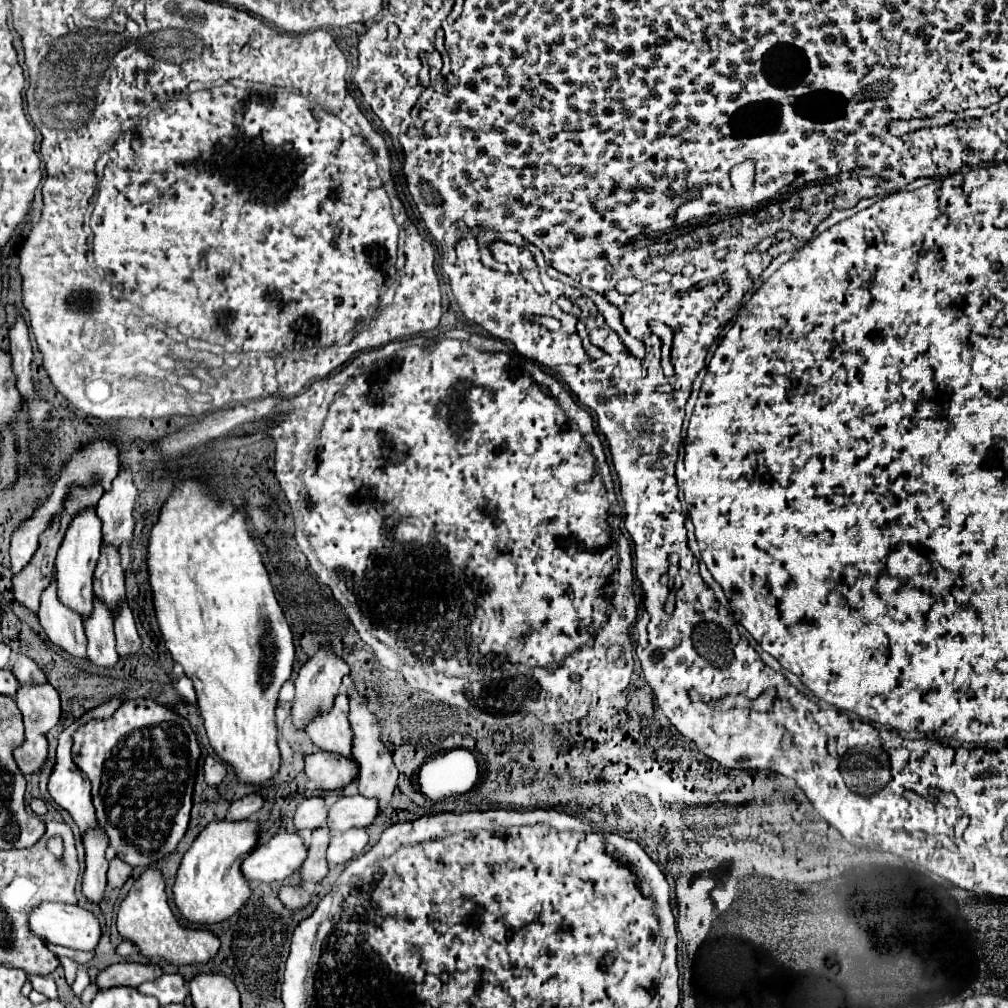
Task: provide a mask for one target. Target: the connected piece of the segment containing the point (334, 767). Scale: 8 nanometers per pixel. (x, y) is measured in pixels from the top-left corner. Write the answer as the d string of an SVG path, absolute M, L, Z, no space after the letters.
M317 752L305 758L305 772L319 790L341 790L359 776L359 764L333 752Z

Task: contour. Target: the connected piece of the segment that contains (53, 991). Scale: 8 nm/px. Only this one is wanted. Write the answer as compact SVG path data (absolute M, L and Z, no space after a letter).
M29 976L29 980L33 982L33 988L35 988L37 992L41 992L43 996L47 996L49 1000L55 1000L55 998L57 998L57 986L55 986L55 982L53 982L51 976L47 976L47 978Z

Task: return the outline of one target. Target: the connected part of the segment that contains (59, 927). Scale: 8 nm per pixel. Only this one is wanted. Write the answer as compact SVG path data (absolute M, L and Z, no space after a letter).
M51 902L39 904L31 912L29 926L31 926L33 934L39 934L47 942L67 946L67 948L87 950L87 952L93 952L99 944L99 938L101 938L101 924L99 924L97 916L81 906L75 906L75 904L51 904Z

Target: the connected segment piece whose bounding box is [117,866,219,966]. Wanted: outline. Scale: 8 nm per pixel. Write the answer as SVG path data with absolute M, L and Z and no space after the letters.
M149 866L139 880L133 884L129 894L119 906L117 912L117 930L123 938L135 942L143 956L163 956L171 964L199 964L211 960L219 950L219 938L209 930L187 928L181 920L173 914L167 892L165 892L165 878L155 866Z

